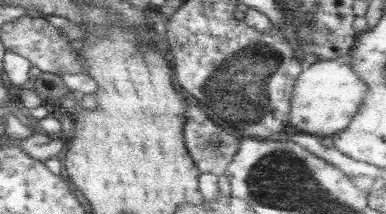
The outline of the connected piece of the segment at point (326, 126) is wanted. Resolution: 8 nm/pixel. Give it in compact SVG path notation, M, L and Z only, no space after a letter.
M349 51L347 55L317 61L305 69L305 73L299 79L301 85L297 87L297 107L291 115L293 131L321 139L321 137L333 137L339 131L345 131L349 123L353 123L353 119L361 111L361 105L369 97L369 85L365 85L353 61L355 51Z

